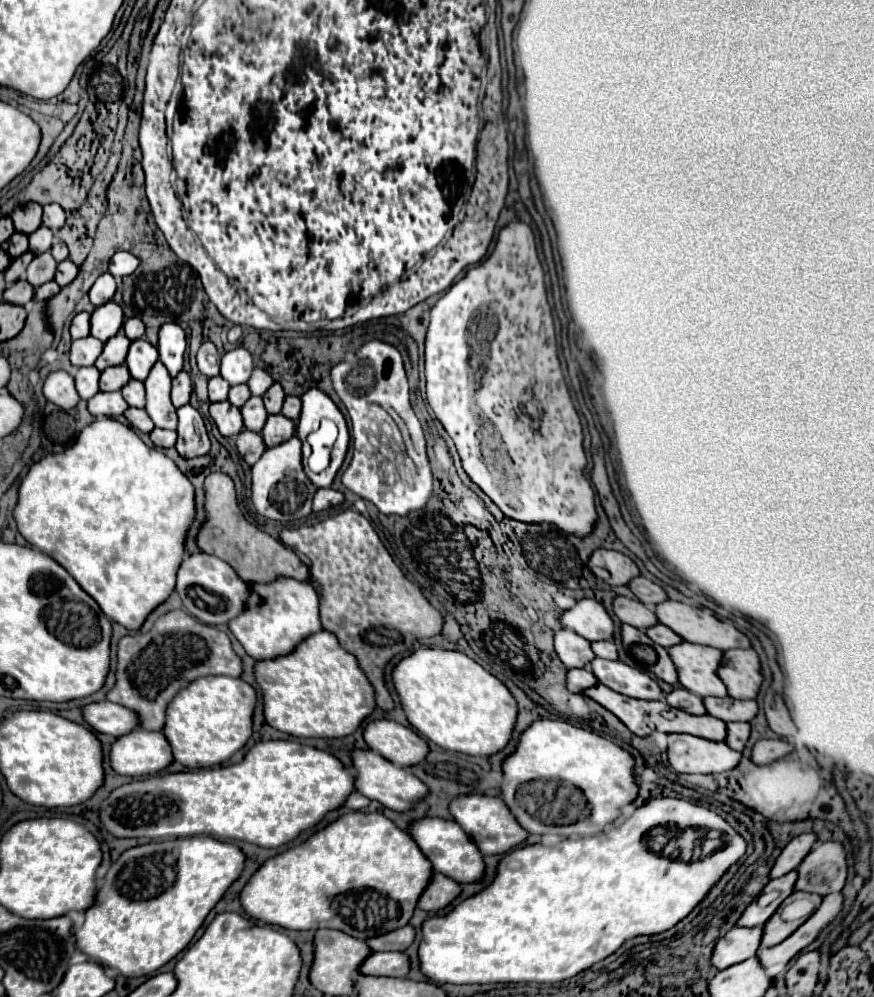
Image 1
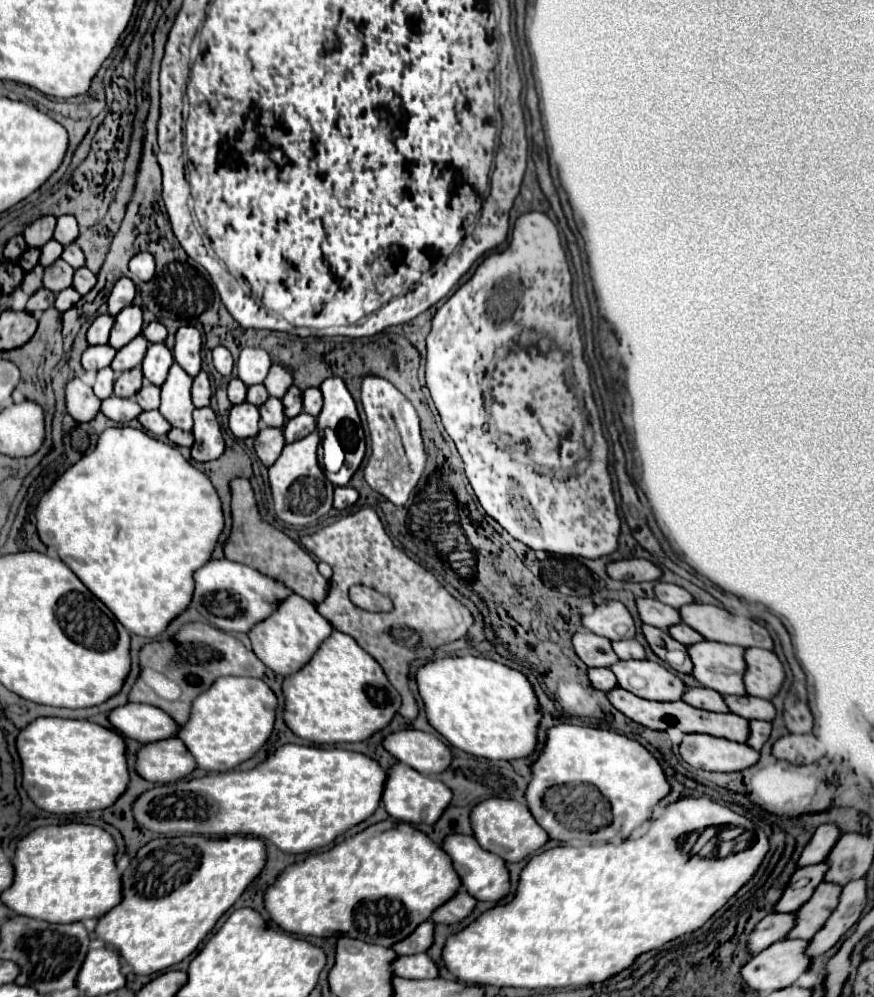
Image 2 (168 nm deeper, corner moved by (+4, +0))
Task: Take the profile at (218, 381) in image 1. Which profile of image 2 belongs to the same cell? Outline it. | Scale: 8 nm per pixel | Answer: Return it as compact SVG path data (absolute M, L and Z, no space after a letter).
M233 378L231 382L229 382L229 388L227 388L227 392L229 392L229 400L233 402L233 404L241 404L241 402L245 402L245 398L247 398L247 384L243 382L243 380L239 380L239 378Z

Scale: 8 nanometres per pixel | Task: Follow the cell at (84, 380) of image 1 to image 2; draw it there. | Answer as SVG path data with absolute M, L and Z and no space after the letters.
M103 368L97 372L97 380L95 380L95 394L103 400L113 396L113 384L115 384L115 372L111 368Z

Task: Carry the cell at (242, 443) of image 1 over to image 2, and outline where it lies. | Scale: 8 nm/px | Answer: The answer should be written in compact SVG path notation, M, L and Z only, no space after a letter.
M261 428L257 440L255 440L255 450L259 460L265 466L275 464L275 460L279 458L279 452L283 452L283 430L281 428Z

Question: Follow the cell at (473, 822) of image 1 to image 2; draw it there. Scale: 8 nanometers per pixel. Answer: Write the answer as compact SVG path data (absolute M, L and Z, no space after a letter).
M491 798L491 800L481 802L471 812L471 824L475 830L477 842L485 850L501 856L505 862L521 862L523 858L527 858L533 852L537 852L539 848L543 848L549 840L549 834L535 822L533 814L529 814L529 812L531 810L527 810L527 804L521 804L517 800Z

